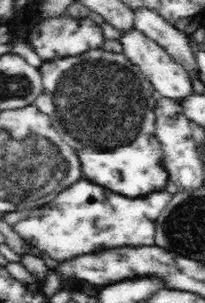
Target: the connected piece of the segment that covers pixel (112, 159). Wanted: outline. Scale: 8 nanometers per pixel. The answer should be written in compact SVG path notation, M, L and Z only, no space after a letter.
M100 47L84 50L76 56L66 55L44 61L37 69L41 74L42 90L36 98L36 105L45 111L54 129L74 149L82 179L128 197L163 188L169 174L154 134L157 93L138 65L131 62L123 52L110 52Z

